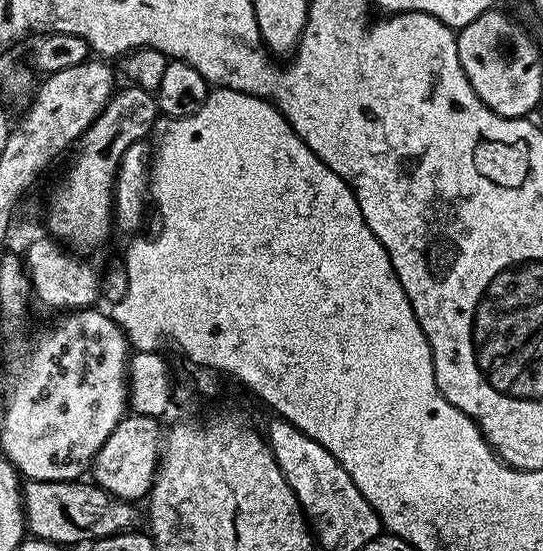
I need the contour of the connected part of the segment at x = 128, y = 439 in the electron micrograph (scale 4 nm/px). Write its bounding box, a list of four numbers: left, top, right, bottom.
[92,414,164,502]

